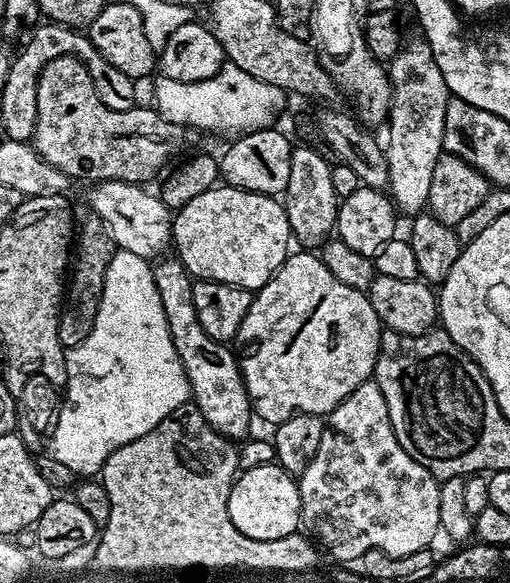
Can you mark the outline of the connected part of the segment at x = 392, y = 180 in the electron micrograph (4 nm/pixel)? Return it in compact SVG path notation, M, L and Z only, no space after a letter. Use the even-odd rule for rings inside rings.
M416 37L403 44L400 50L392 56L390 62L387 64L386 70L388 72L388 80L392 83L392 108L388 111L388 118L386 120L386 128L388 127L388 143L386 139L386 146L384 152L386 153L386 161L388 162L388 186L387 190L390 192L390 198L399 214L401 216L415 217L425 210L428 206L428 198L430 197L430 180L434 173L434 165L438 161L438 157L445 154L444 150L444 130L446 129L446 105L450 98L450 92L446 85L446 77L442 77L442 69L438 69L438 61L434 61L434 53L430 53L430 45L424 42L423 38Z

